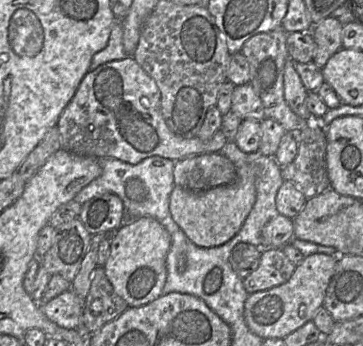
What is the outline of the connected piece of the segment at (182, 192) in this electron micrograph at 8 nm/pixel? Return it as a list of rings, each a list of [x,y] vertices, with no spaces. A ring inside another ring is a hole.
[[[241,165],[237,180],[206,191],[191,191],[175,186],[170,194],[169,210],[174,222],[190,241],[200,247],[216,247],[229,241],[240,230],[256,201],[253,168]]]

